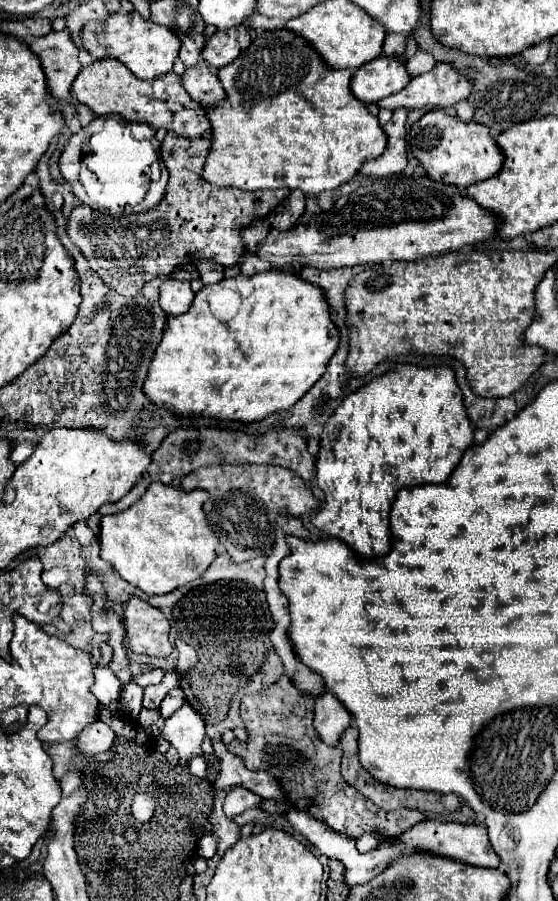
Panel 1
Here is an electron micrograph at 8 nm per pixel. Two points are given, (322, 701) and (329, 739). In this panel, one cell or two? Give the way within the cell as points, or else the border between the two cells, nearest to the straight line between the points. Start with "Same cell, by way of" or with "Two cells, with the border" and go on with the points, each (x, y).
Same cell, by way of (330, 738)

